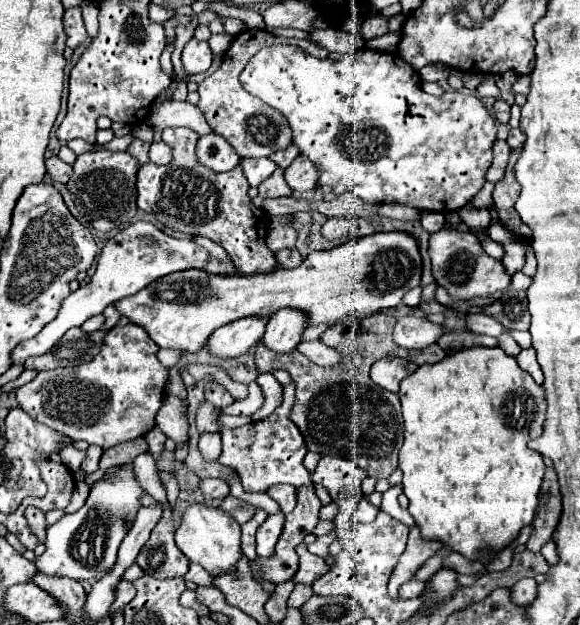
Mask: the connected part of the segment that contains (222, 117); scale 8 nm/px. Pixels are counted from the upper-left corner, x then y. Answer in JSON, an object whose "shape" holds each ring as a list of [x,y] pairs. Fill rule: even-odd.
{"shape":[[[246,29],[234,37],[230,49],[224,53],[224,61],[222,61],[220,69],[214,71],[210,77],[206,77],[202,83],[198,83],[198,93],[200,93],[198,107],[204,113],[208,125],[212,127],[212,131],[226,137],[242,159],[246,159],[246,157],[270,157],[272,153],[282,151],[282,149],[292,145],[292,129],[290,129],[286,117],[282,113],[278,113],[274,107],[252,97],[250,93],[244,93],[244,89],[238,81],[238,75],[242,73],[246,63],[260,49],[264,49],[266,45],[276,45],[276,43],[298,45],[306,53],[310,53],[318,59],[328,57],[328,51],[324,47],[320,47],[308,39],[284,39],[284,37],[274,37],[262,29]]]}

